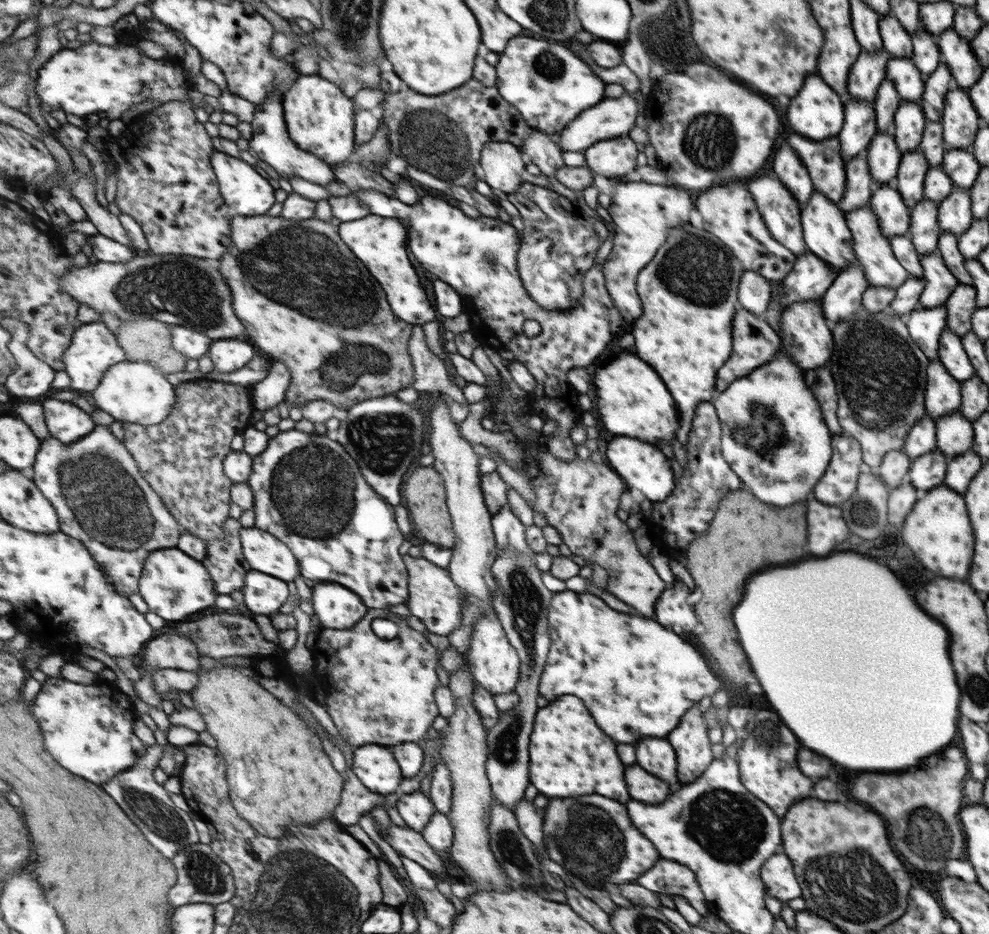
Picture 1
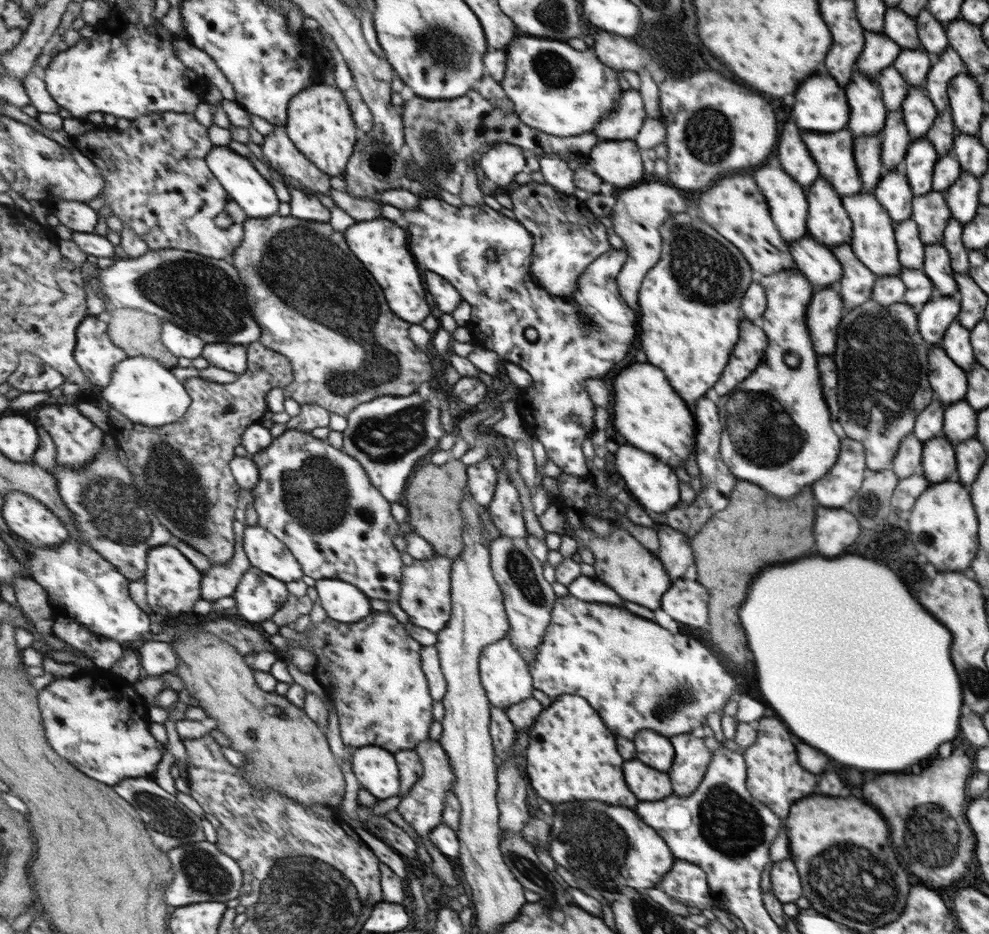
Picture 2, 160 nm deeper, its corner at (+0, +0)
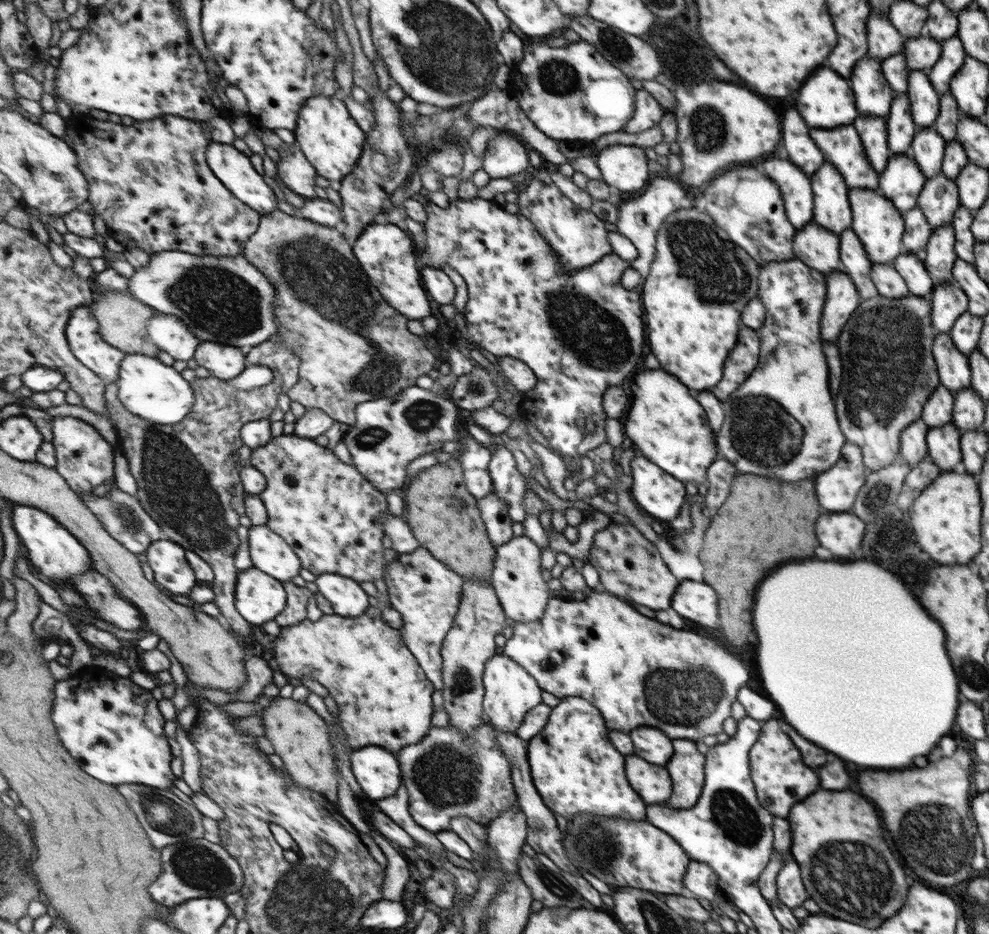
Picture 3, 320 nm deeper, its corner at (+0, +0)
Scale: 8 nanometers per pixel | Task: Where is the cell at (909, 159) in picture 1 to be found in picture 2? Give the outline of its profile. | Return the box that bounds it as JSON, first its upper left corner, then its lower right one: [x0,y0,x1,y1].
[903,138,938,196]

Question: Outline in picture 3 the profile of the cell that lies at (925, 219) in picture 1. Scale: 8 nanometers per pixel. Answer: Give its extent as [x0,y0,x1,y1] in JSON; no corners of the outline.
[916,172,959,229]

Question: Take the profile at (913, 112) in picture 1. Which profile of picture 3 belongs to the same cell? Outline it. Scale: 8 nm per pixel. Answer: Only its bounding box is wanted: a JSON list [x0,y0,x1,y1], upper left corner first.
[906,71,939,128]

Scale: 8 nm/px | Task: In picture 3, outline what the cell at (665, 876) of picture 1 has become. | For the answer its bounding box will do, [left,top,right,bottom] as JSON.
[681,861,717,901]

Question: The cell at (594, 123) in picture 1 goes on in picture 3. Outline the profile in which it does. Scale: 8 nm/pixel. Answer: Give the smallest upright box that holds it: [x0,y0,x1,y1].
[622,89,665,133]

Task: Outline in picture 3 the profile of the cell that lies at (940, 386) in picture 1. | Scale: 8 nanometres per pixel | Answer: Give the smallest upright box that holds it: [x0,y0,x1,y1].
[933,333,969,394]

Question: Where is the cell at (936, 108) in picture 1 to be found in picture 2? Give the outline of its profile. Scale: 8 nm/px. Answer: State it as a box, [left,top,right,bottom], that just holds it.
[923,47,965,113]

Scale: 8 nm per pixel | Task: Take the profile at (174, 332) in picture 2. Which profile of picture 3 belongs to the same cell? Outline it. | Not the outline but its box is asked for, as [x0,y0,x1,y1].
[147,313,202,360]

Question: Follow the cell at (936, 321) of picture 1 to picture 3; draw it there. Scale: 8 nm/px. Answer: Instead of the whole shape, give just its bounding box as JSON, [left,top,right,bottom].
[929,281,968,333]

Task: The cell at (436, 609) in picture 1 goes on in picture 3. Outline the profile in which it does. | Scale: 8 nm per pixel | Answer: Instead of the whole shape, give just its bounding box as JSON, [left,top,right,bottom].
[385,546,464,690]

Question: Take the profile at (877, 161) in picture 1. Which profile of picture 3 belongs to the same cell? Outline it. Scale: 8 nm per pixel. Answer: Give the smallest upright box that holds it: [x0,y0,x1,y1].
[885,93,915,154]

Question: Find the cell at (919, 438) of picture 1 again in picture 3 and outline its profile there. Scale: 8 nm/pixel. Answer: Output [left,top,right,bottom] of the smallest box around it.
[922,384,954,428]

